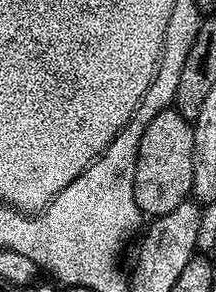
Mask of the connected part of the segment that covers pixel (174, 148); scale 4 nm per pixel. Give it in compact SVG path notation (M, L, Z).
M174 107L161 110L141 134L141 146L137 150L137 170L133 182L135 205L144 217L154 218L177 210L188 203L193 186L193 124Z

